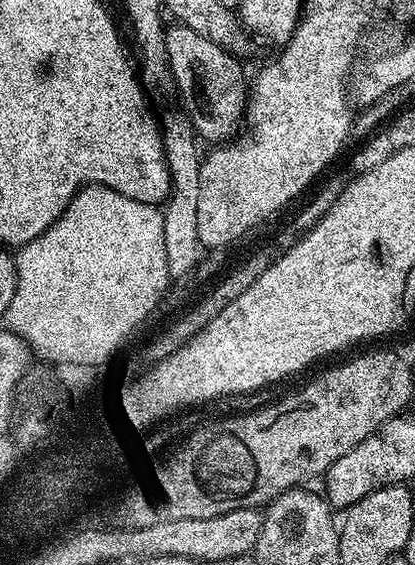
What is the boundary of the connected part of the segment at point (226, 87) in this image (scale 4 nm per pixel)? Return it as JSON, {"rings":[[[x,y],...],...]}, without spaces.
{"rings":[[[177,24],[176,29],[169,28],[165,35],[166,55],[169,70],[172,73],[171,84],[176,84],[180,92],[183,112],[187,114],[195,132],[201,138],[212,141],[208,143],[224,143],[237,136],[236,128],[241,128],[246,117],[246,81],[244,85],[244,69],[237,58],[210,43],[210,39],[202,39],[198,31],[190,31],[190,27]]]}

